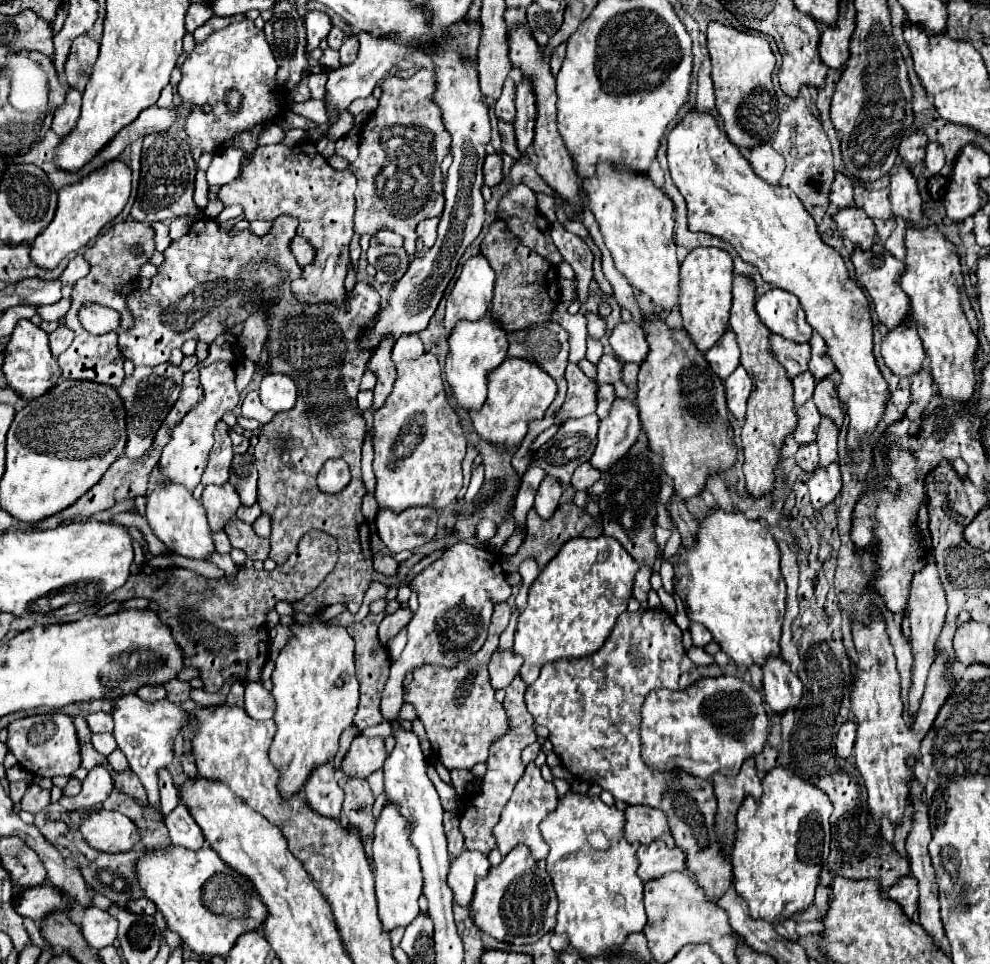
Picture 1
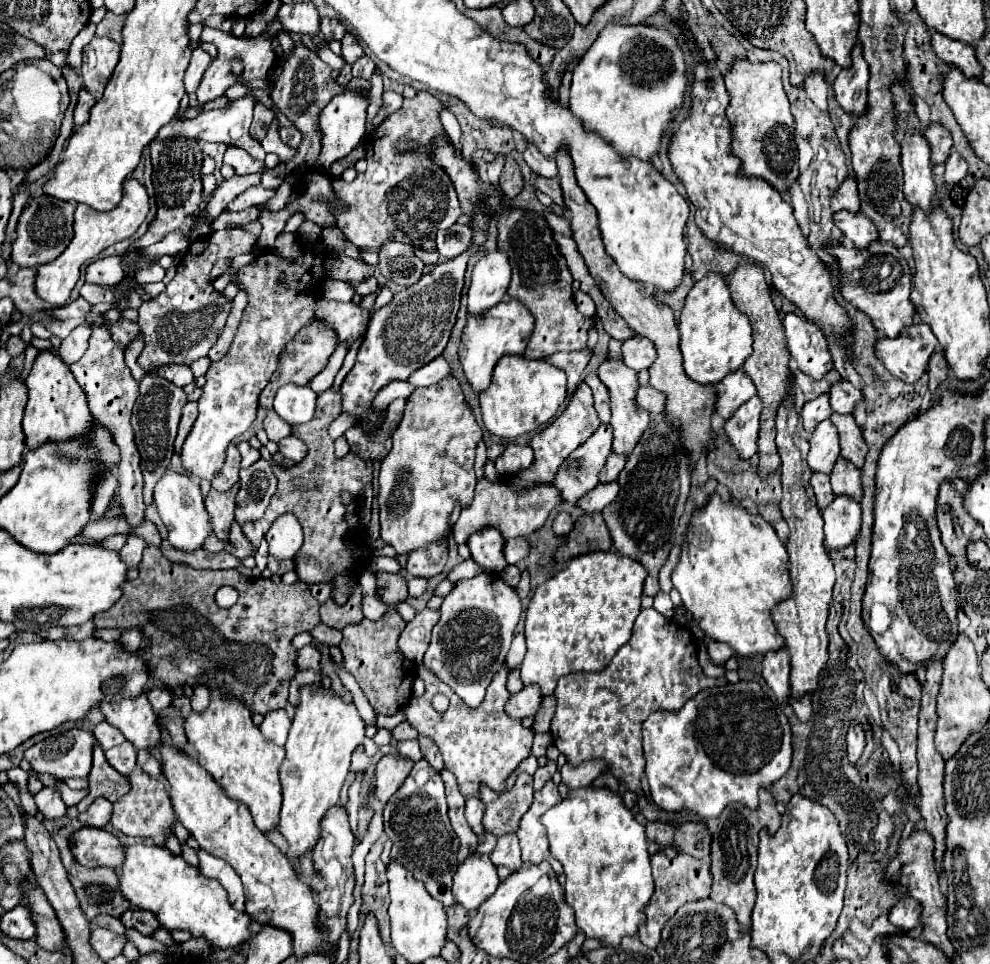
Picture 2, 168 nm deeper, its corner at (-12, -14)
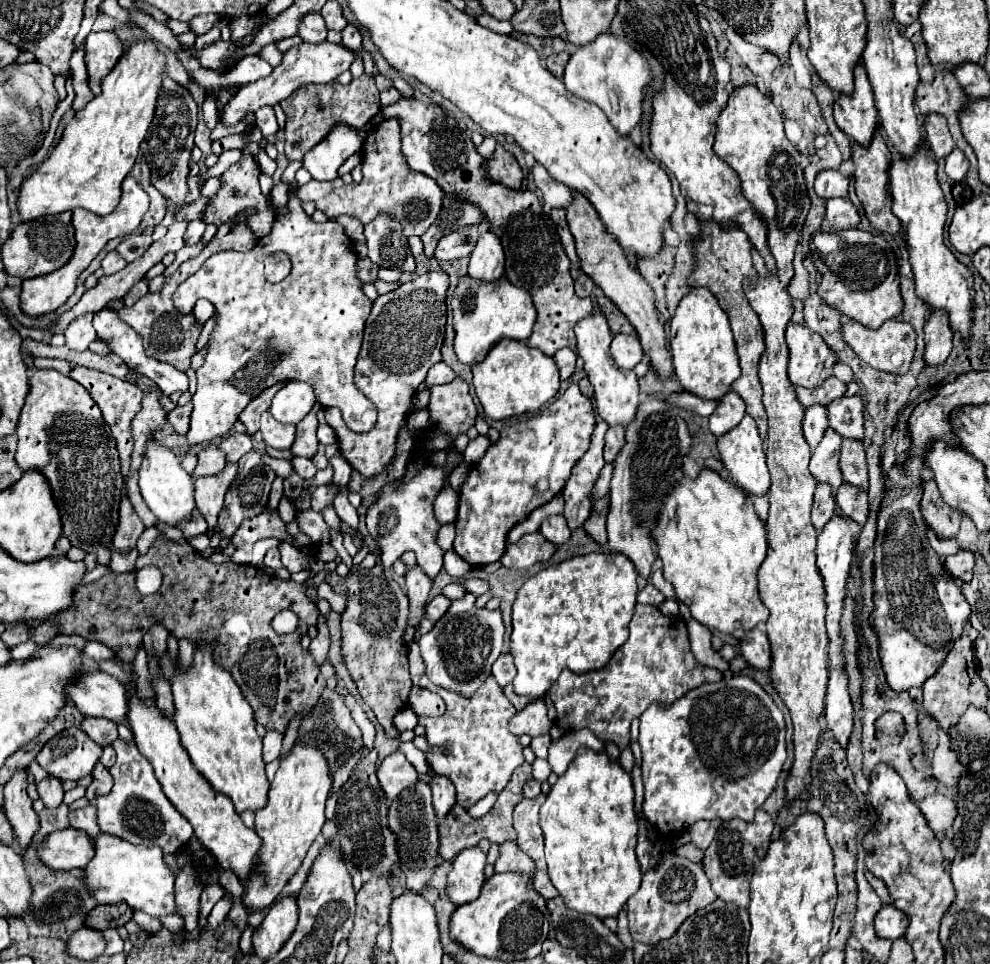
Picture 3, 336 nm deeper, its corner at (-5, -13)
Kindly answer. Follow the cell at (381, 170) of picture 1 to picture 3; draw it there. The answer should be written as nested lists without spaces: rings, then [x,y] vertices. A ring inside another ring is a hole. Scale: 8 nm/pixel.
[[[396,117],[378,123],[364,139],[362,173],[364,179],[360,183],[354,183],[352,187],[346,185],[341,177],[332,181],[310,181],[308,185],[296,189],[296,197],[302,203],[314,201],[316,209],[326,213],[330,221],[336,221],[336,217],[340,215],[350,215],[366,225],[376,219],[376,215],[390,215],[402,225],[402,233],[406,237],[424,235],[426,229],[436,221],[442,209],[444,191],[428,175],[412,171],[408,167],[400,151],[400,121]]]

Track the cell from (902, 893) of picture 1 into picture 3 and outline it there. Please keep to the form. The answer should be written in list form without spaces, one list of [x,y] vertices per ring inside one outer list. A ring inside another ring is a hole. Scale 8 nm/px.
[[[884,905],[876,913],[876,933],[878,933],[878,937],[890,939],[890,941],[904,937],[906,927],[908,927],[908,915],[904,915],[904,911],[896,909],[894,905]]]

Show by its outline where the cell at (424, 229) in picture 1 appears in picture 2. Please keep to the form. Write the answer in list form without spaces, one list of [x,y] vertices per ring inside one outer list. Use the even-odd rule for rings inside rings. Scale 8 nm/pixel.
[[[459,220],[451,228],[437,232],[437,250],[441,256],[451,260],[463,254],[471,246],[471,240],[473,240],[471,226],[465,220]]]

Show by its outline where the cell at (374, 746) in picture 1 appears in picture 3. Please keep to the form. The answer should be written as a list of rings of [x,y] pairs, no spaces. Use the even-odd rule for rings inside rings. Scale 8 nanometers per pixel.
[[[398,751],[388,755],[380,763],[376,775],[388,799],[394,799],[404,787],[412,787],[412,783],[416,783],[416,777],[418,777],[412,763],[404,757],[404,753],[398,753]]]

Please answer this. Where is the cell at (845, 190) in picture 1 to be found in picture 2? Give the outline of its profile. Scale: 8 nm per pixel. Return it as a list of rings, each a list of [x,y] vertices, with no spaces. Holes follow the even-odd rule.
[[[845,178],[843,184],[837,188],[837,192],[831,196],[831,208],[837,210],[849,210],[849,212],[859,212],[859,194],[857,194],[857,182],[855,178]]]

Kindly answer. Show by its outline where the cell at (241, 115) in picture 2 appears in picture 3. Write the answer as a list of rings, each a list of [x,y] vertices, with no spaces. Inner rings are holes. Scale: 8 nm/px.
[[[328,41],[316,43],[316,45],[300,43],[296,47],[290,47],[288,51],[284,51],[280,65],[274,67],[270,77],[258,79],[258,81],[248,83],[248,85],[238,89],[238,93],[218,113],[218,123],[222,123],[224,127],[234,127],[236,123],[240,123],[246,117],[246,113],[258,111],[264,105],[276,105],[282,99],[286,99],[288,95],[292,95],[292,91],[296,91],[298,87],[302,87],[306,83],[334,81],[340,73],[348,71],[354,57],[356,57],[356,53],[348,51],[344,45],[334,45],[334,43],[328,43]]]

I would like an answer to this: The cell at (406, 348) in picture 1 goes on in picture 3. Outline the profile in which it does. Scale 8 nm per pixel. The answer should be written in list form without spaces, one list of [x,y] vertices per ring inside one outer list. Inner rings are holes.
[[[438,361],[434,367],[430,367],[430,371],[426,375],[426,385],[434,387],[434,385],[440,385],[440,383],[448,383],[454,377],[456,377],[456,373],[444,361]]]

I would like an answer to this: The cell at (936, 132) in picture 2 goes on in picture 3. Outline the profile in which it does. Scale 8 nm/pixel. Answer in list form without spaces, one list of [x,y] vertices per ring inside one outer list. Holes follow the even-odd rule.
[[[930,113],[930,115],[926,115],[924,129],[926,129],[926,141],[928,141],[930,149],[934,151],[934,155],[936,157],[950,155],[950,151],[954,149],[954,143],[952,143],[952,135],[948,131],[946,119],[938,113]]]

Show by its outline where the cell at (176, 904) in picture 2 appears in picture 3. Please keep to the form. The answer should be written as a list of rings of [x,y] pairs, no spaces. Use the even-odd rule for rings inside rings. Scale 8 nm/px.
[[[100,833],[94,839],[96,855],[86,865],[86,883],[92,895],[98,899],[98,903],[126,903],[132,909],[144,911],[152,917],[166,917],[170,913],[176,913],[174,903],[174,873],[164,863],[164,853],[156,847],[144,847],[144,845],[132,845],[124,843],[124,839],[118,839],[108,833]]]

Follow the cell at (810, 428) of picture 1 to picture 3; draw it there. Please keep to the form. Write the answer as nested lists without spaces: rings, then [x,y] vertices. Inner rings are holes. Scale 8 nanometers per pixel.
[[[828,427],[810,459],[810,473],[814,475],[816,481],[828,483],[832,487],[840,487],[842,483],[842,473],[838,467],[840,443],[842,437],[832,427]]]

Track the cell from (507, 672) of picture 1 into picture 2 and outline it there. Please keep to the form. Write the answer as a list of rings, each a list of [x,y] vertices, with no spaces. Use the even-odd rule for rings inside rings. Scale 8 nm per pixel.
[[[531,684],[531,686],[525,686],[521,692],[513,694],[505,706],[505,712],[507,716],[511,716],[513,720],[523,720],[523,718],[533,718],[539,704],[543,700],[543,694],[539,692],[539,686]]]

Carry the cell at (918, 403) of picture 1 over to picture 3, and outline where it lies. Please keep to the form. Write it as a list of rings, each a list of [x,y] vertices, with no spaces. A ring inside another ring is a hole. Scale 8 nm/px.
[[[944,311],[930,313],[930,319],[924,325],[924,335],[926,335],[924,337],[924,341],[926,341],[926,349],[924,349],[926,365],[942,365],[952,351],[952,337],[954,337],[950,327],[948,327]]]

